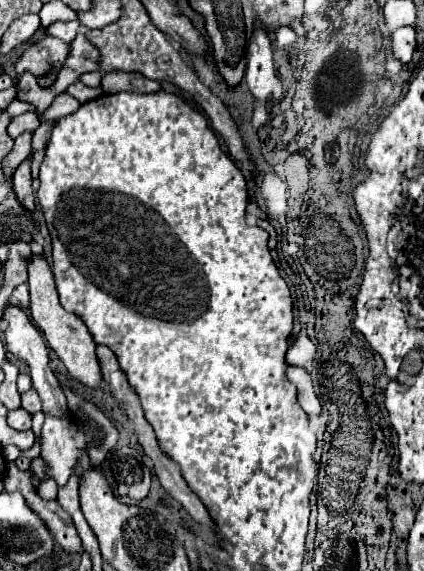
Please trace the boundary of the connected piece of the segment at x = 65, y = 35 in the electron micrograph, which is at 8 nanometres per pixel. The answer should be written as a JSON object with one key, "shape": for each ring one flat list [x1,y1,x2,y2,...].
{"shape":[[70,20,70,22,52,22,52,24,46,28,46,32,48,32,50,36,56,36,56,38,64,40,64,42,72,42,74,36,76,36,78,26,80,26,80,24,76,24,74,20]]}

